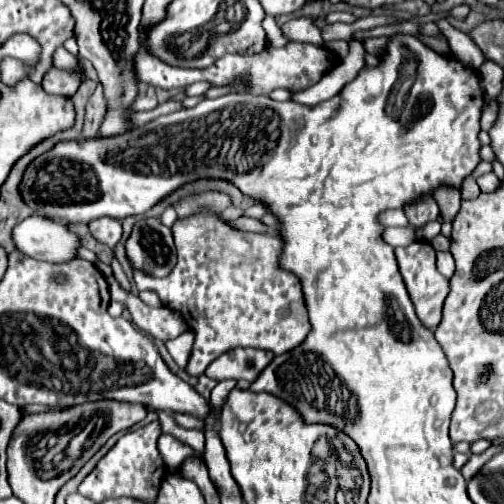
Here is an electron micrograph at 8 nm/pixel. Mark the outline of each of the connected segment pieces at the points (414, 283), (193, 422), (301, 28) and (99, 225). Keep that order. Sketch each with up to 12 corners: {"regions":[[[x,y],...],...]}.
{"regions":[[[424,240],[396,249],[418,319],[440,323],[448,279]],[[176,413],[174,419],[184,429],[204,431],[198,417]],[[310,17],[280,25],[288,41],[324,43]],[[96,219],[88,225],[96,241],[114,249],[122,237],[118,219]]]}

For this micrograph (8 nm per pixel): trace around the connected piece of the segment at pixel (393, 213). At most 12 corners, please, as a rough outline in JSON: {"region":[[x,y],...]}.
{"region":[[402,209],[378,215],[382,227],[410,225]]}

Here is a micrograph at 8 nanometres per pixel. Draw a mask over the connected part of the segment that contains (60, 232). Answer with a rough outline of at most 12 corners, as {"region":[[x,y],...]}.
{"region":[[35,212],[12,229],[16,249],[68,261],[78,237]]}

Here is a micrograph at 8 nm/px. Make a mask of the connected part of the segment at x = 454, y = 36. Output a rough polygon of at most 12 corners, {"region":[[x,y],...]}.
{"region":[[446,19],[435,24],[447,37],[452,55],[478,69],[484,55],[471,38]]}

